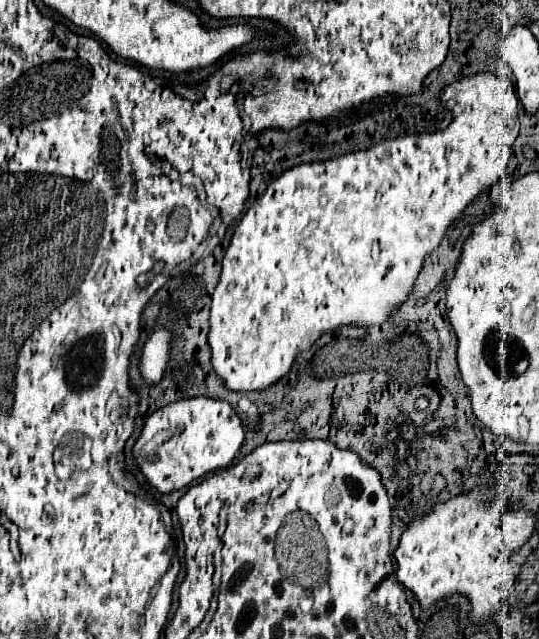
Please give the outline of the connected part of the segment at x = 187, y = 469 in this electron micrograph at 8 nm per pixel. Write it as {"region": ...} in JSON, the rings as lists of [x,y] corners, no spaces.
{"region":[[[190,397],[170,403],[148,417],[140,439],[134,445],[134,457],[160,493],[172,493],[190,481],[228,467],[244,441],[244,427],[238,413],[228,401],[210,397]]]}

